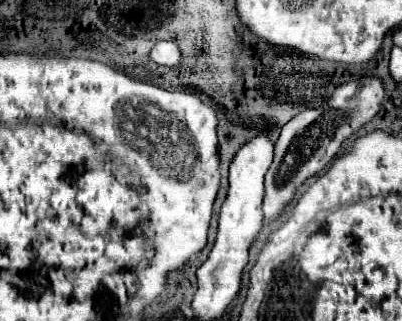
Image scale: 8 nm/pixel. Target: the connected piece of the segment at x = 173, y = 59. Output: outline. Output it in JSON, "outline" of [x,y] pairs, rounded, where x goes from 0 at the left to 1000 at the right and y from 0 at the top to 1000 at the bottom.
{"outline":[[[391,131],[376,162],[371,162],[371,181],[391,199],[405,199],[405,206],[445,206],[450,193],[450,162],[440,150],[435,131]]]}

